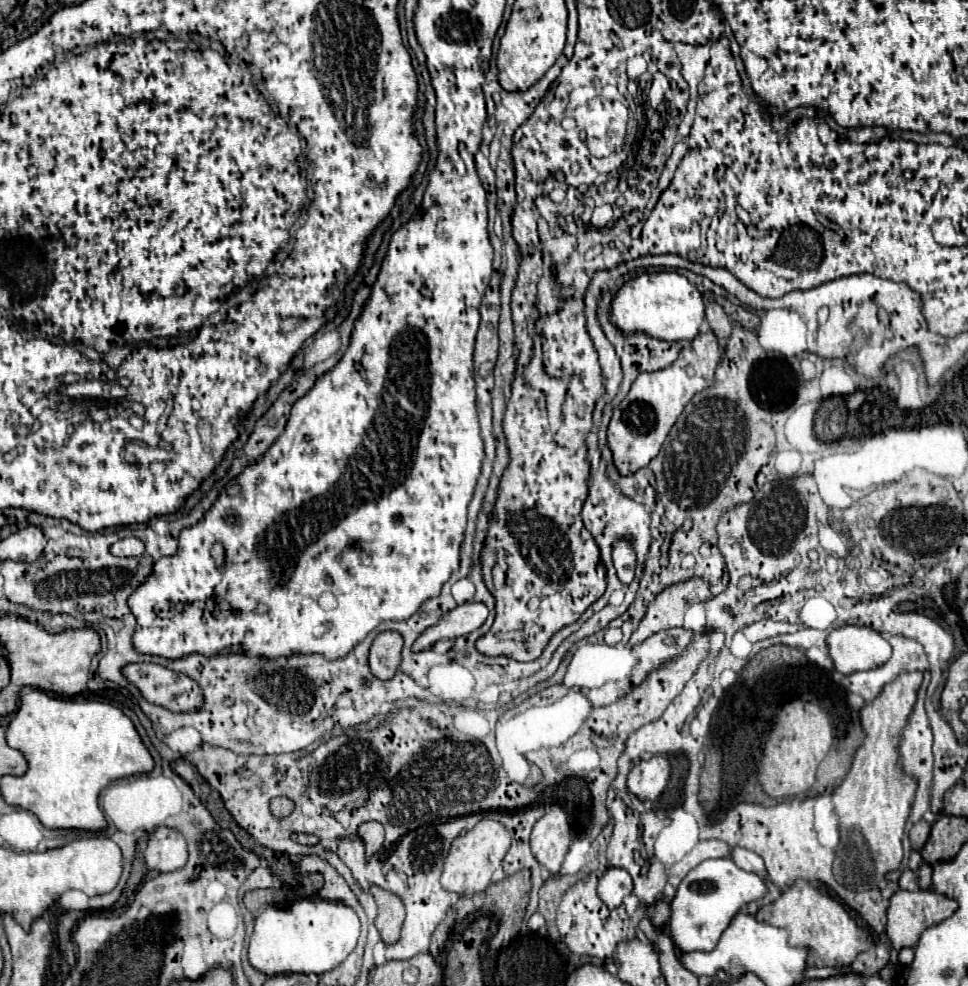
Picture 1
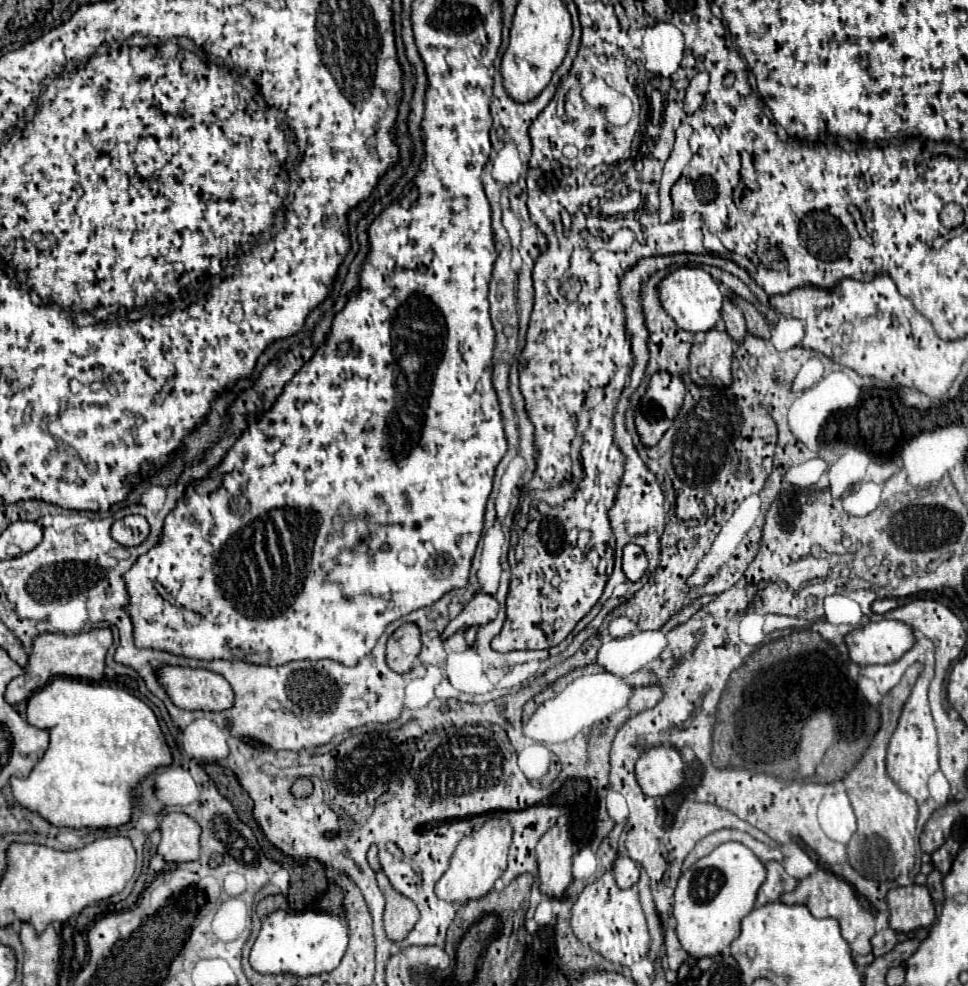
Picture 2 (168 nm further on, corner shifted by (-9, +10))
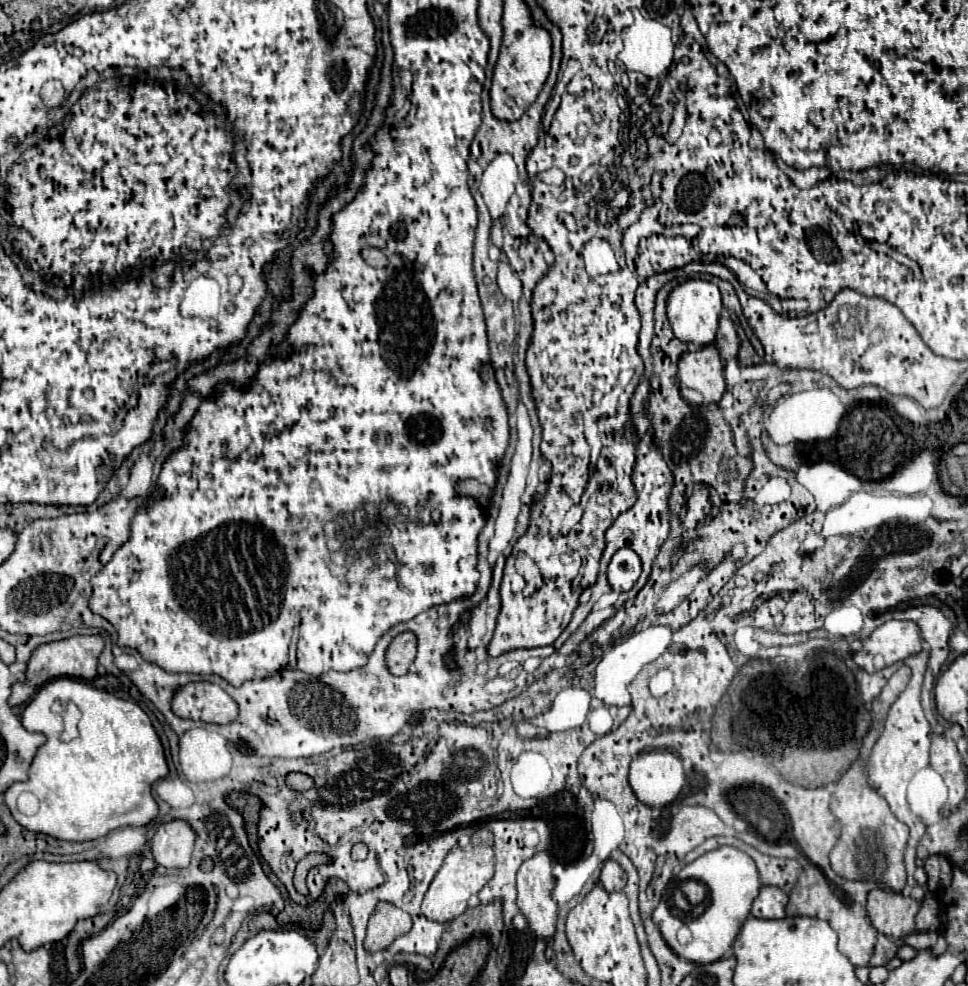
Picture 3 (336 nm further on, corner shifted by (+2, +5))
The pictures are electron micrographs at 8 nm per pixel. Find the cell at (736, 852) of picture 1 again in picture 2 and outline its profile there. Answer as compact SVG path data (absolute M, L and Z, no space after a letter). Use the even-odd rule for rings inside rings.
M769 861L765 867L767 867L767 881L757 891L757 905L767 905L771 901L777 901L783 893L789 893L797 887L797 879L787 875L781 863Z

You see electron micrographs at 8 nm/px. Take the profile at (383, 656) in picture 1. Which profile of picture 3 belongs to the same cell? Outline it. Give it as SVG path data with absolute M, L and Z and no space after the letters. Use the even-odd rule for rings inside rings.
M412 632L398 634L386 650L386 668L394 676L408 672L410 664L416 658L416 636Z

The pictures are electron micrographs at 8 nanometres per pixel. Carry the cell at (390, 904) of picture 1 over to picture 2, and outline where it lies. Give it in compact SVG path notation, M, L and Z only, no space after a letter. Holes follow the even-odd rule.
M372 845L367 853L367 860L376 872L379 887L383 891L385 897L385 913L383 913L383 921L385 921L385 933L391 941L403 941L407 937L407 933L413 929L413 925L419 921L419 913L417 907L411 899L407 899L405 895L397 893L389 879L383 875L381 865L378 859L378 848Z

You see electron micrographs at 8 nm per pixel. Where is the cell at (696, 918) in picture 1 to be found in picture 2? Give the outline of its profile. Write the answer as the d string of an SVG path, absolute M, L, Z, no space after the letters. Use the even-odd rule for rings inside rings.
M735 841L723 843L709 855L695 861L681 875L675 889L673 917L681 947L695 959L723 953L723 949L739 937L741 919L753 911L757 889L763 885L765 877L767 869L757 855L749 847Z

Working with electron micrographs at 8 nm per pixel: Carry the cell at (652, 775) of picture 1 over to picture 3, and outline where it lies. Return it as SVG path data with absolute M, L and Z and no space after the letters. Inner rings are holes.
M670 750L642 752L630 766L630 786L636 798L652 808L670 804L686 784L680 758Z

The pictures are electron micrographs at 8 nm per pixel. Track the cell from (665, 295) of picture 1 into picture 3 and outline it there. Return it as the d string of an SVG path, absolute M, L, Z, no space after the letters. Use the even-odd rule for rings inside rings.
M688 280L680 286L676 286L666 304L668 320L674 330L674 336L680 338L682 342L690 342L694 346L706 346L714 340L716 330L718 330L718 316L722 310L722 298L720 290L716 284L706 282L706 280Z

